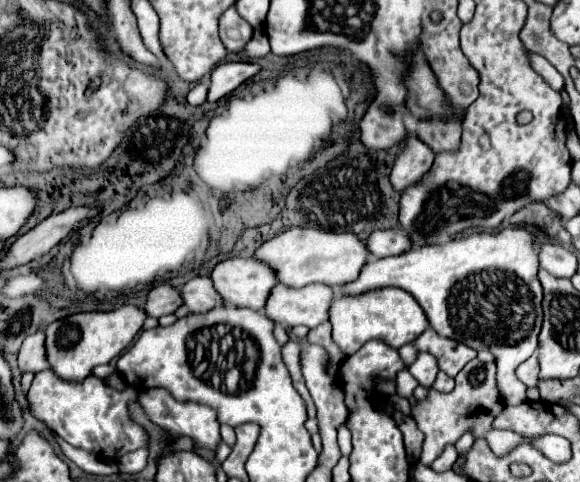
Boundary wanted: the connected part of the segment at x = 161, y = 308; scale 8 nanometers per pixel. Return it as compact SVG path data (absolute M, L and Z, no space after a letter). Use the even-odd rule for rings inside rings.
M156 286L146 296L144 312L146 316L160 318L164 314L172 314L180 304L180 294L172 286Z

